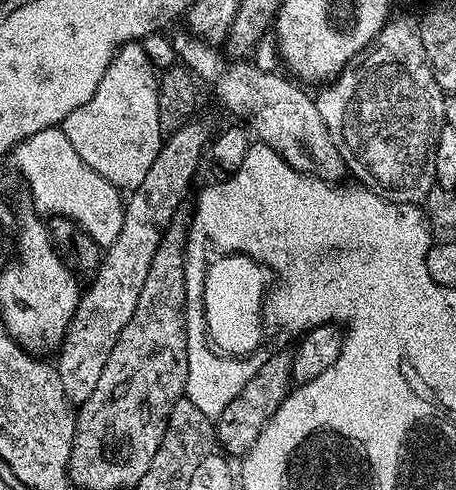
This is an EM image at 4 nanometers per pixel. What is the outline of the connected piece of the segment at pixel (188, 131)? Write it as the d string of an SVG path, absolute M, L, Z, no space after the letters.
M199 119L188 120L185 126L164 139L141 186L130 189L123 209L121 234L106 245L99 268L90 277L91 285L88 288L86 285L82 293L75 316L57 352L61 390L65 390L72 405L84 404L89 394L93 394L97 381L101 379L101 370L105 370L105 362L109 362L109 354L113 354L117 338L121 338L121 330L125 330L129 318L133 318L133 310L137 310L137 298L141 298L141 286L145 286L149 262L153 262L153 254L165 230L175 219L175 213L180 211L182 204L179 203L199 168L203 147L211 140L210 126Z

